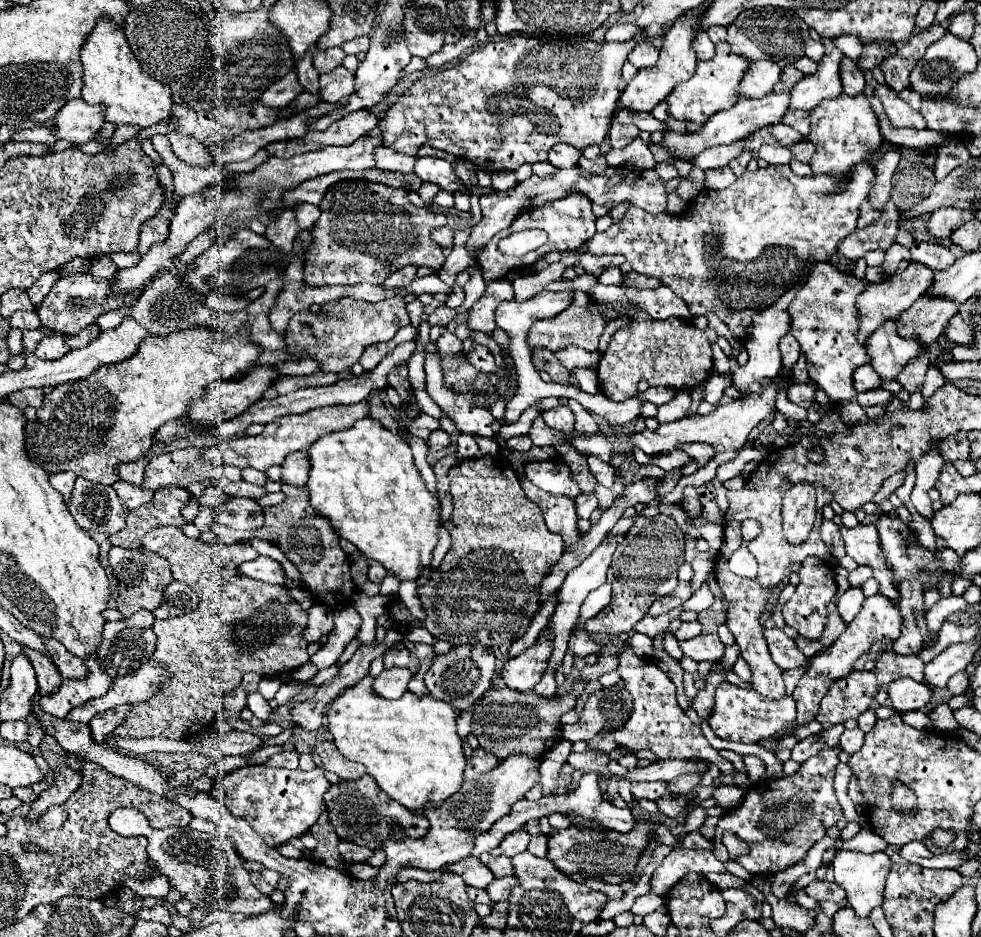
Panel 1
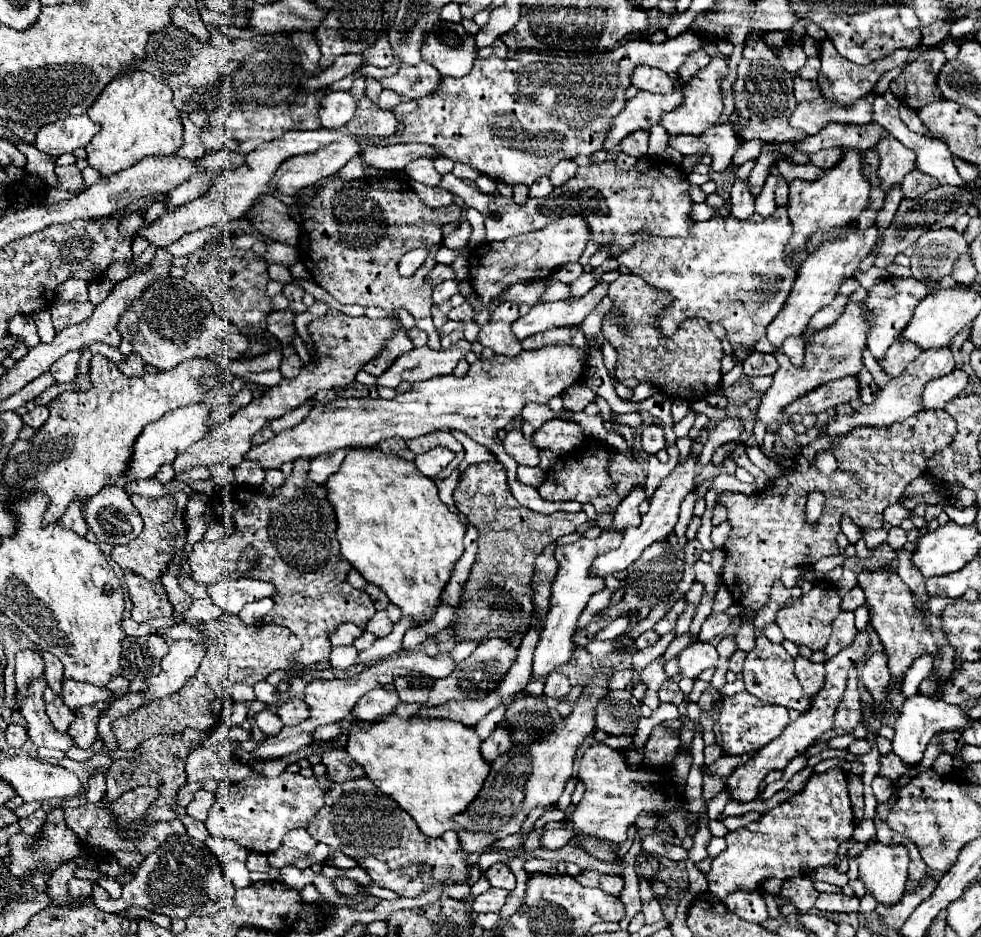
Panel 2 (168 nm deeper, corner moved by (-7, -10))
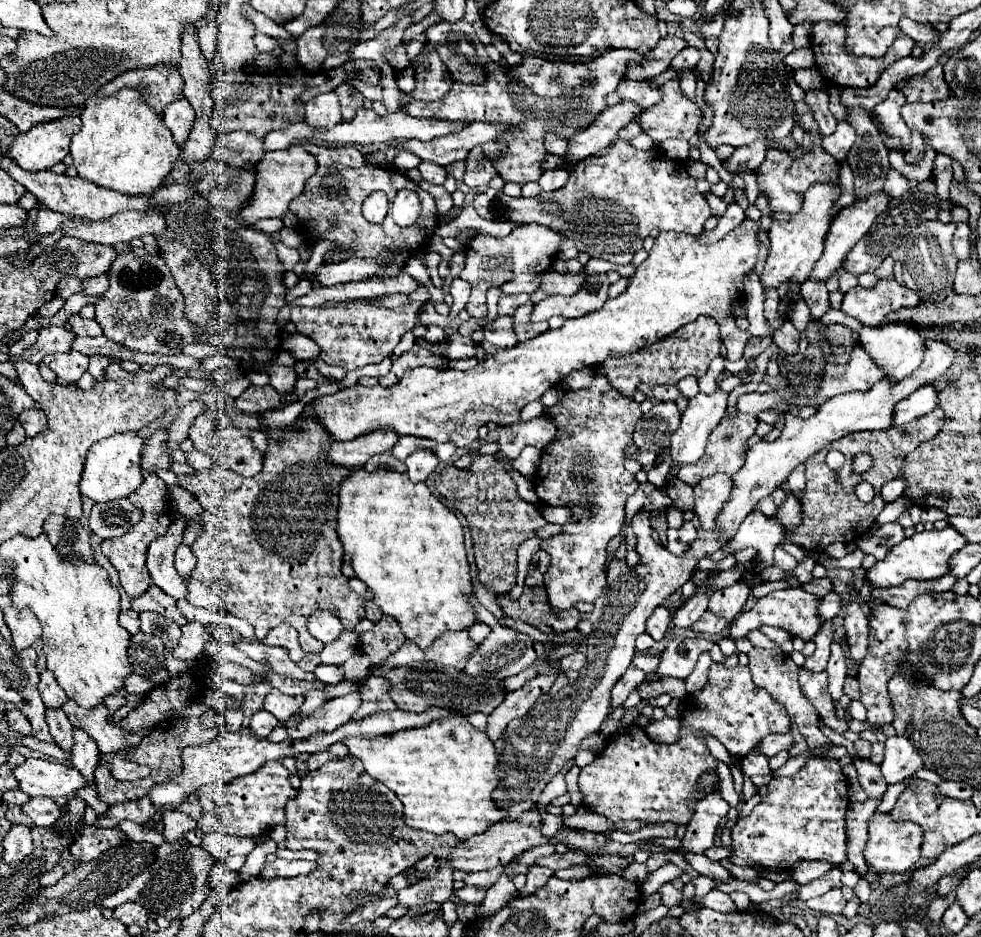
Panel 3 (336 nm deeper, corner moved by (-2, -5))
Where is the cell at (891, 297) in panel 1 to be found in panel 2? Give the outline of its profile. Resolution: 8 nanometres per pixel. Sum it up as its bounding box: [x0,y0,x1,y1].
[754,302,870,428]

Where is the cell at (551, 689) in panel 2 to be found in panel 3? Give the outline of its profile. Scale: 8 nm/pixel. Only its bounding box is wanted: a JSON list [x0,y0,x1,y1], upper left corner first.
[561,651,585,671]

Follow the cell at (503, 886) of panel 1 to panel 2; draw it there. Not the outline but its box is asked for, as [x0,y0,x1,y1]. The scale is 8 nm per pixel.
[472,888,510,912]

